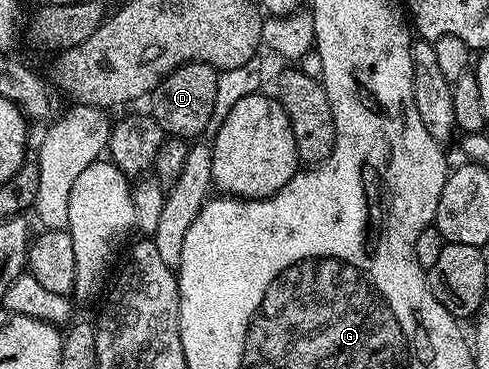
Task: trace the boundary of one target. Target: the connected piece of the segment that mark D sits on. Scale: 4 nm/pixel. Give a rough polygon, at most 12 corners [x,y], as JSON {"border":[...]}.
{"border":[[204,62],[169,72],[149,95],[164,135],[195,140],[216,103]]}

